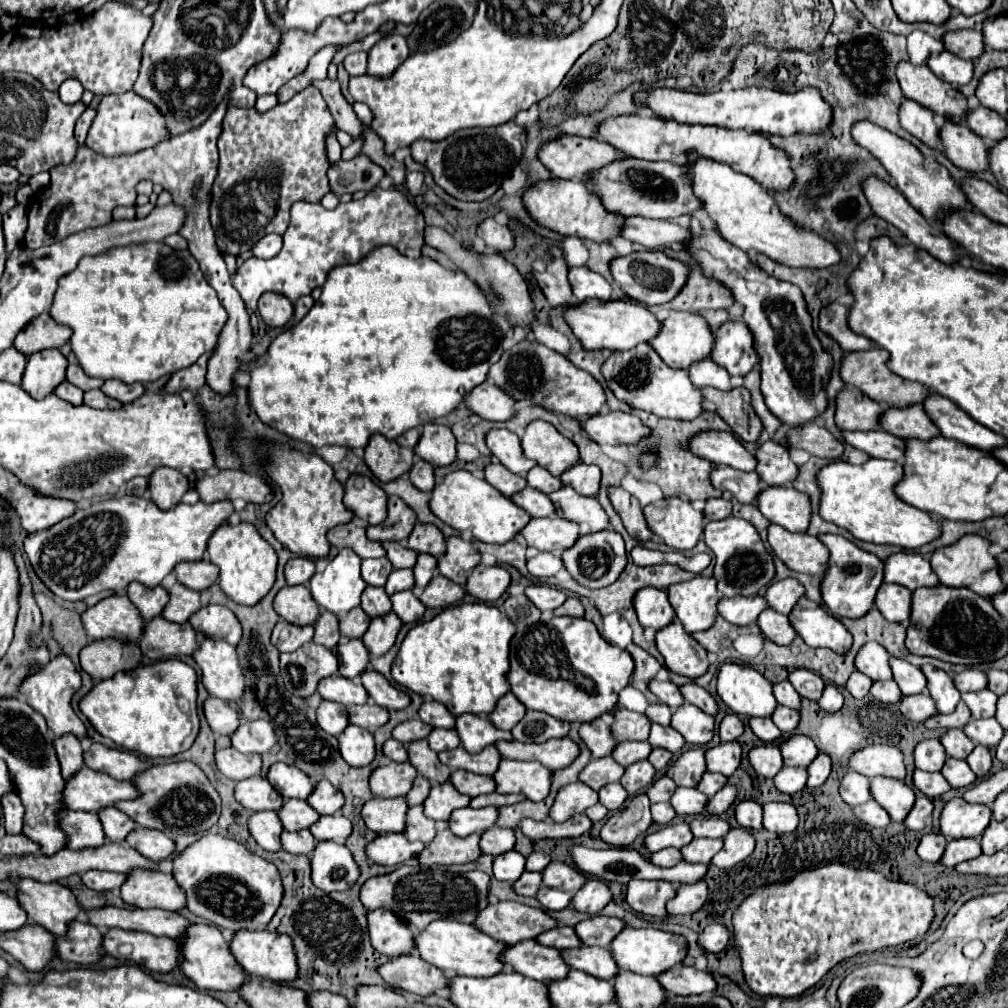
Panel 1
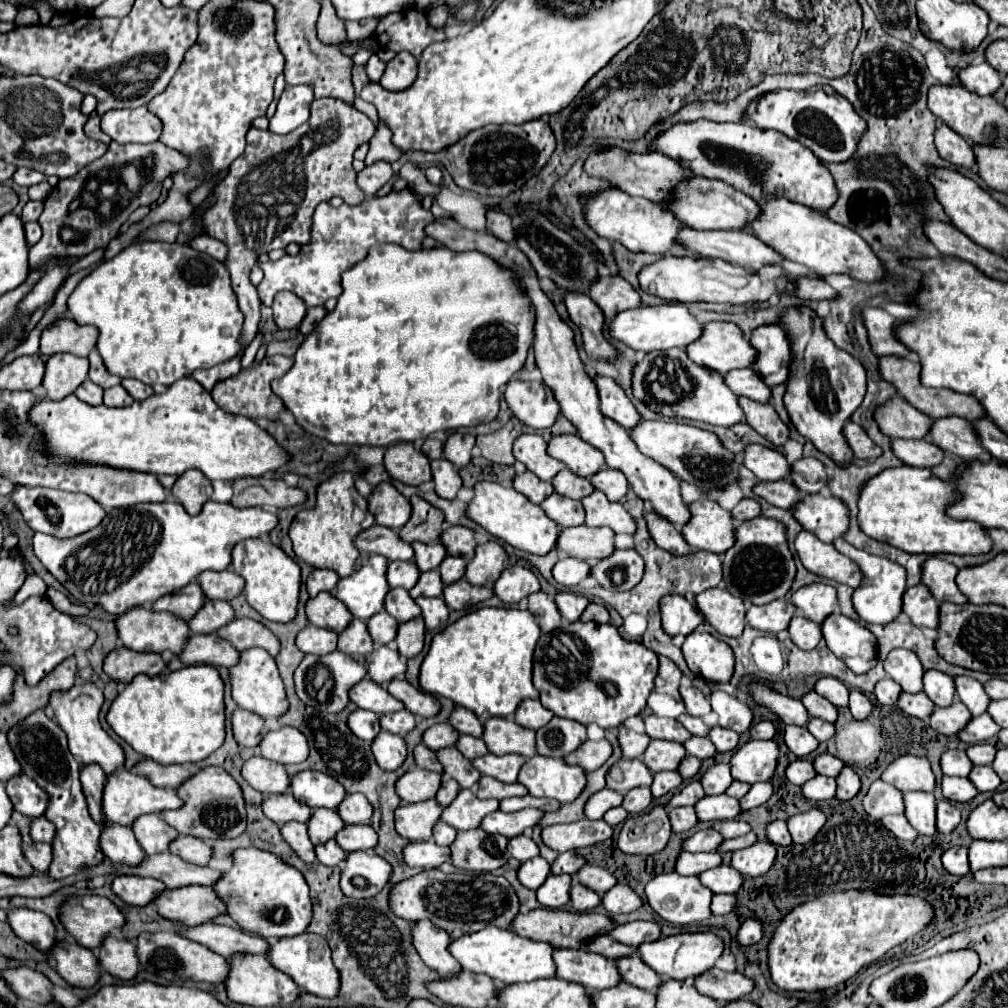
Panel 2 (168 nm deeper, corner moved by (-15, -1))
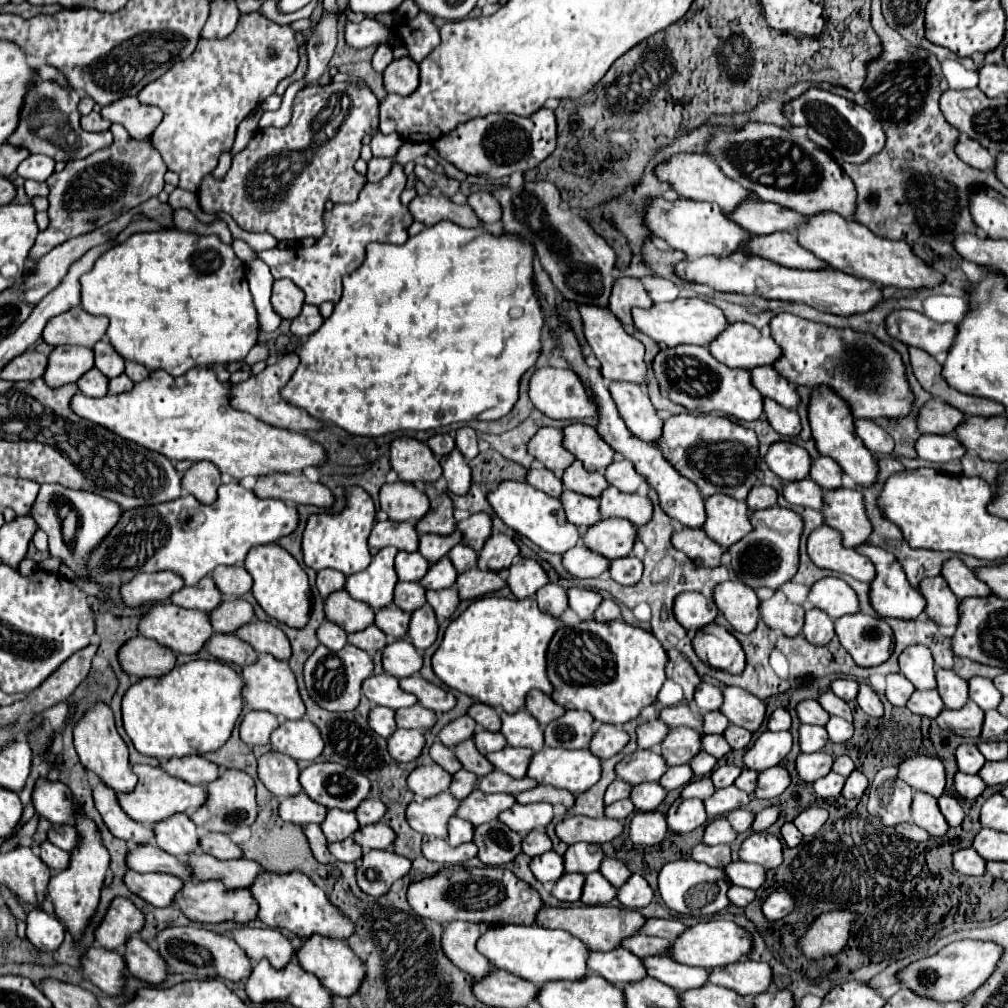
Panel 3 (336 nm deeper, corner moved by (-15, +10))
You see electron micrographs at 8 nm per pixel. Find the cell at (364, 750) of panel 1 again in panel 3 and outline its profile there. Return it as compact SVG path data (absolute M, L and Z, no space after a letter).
M397 729L389 739L389 753L397 761L415 761L423 747L425 747L425 733L423 731L413 731L413 729Z

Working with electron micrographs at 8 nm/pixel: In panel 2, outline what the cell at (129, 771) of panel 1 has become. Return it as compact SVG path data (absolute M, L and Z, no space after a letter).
M143 758L139 760L135 766L133 766L133 772L147 778L153 786L171 786L171 788L177 788L187 776L191 776L191 772L181 766L181 764L171 764L171 766L163 766L163 764L157 764L153 762L151 758Z

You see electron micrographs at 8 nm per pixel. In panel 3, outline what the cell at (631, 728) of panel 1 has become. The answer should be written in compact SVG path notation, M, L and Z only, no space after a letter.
M675 705L667 707L659 713L659 719L669 725L669 727L691 727L691 729L701 729L703 727L703 713L691 711L687 705Z

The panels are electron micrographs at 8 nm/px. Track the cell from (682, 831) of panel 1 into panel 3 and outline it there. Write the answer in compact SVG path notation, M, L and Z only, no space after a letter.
M719 817L719 819L713 819L711 823L707 823L703 843L707 843L707 845L733 843L735 837L737 837L737 831L729 825L729 821L725 817Z

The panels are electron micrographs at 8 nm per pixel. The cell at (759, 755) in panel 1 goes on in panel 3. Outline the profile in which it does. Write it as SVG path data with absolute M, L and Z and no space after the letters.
M817 751L817 753L801 753L797 757L797 773L803 781L807 783L815 783L817 779L825 777L831 773L831 765L833 765L833 757L823 753L823 751Z

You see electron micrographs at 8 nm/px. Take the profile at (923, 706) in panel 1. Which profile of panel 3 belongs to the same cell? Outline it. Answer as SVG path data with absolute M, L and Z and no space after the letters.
M967 701L967 705L963 709L945 709L935 721L941 729L947 729L961 737L975 739L981 735L983 717L985 717L985 713L973 701Z

